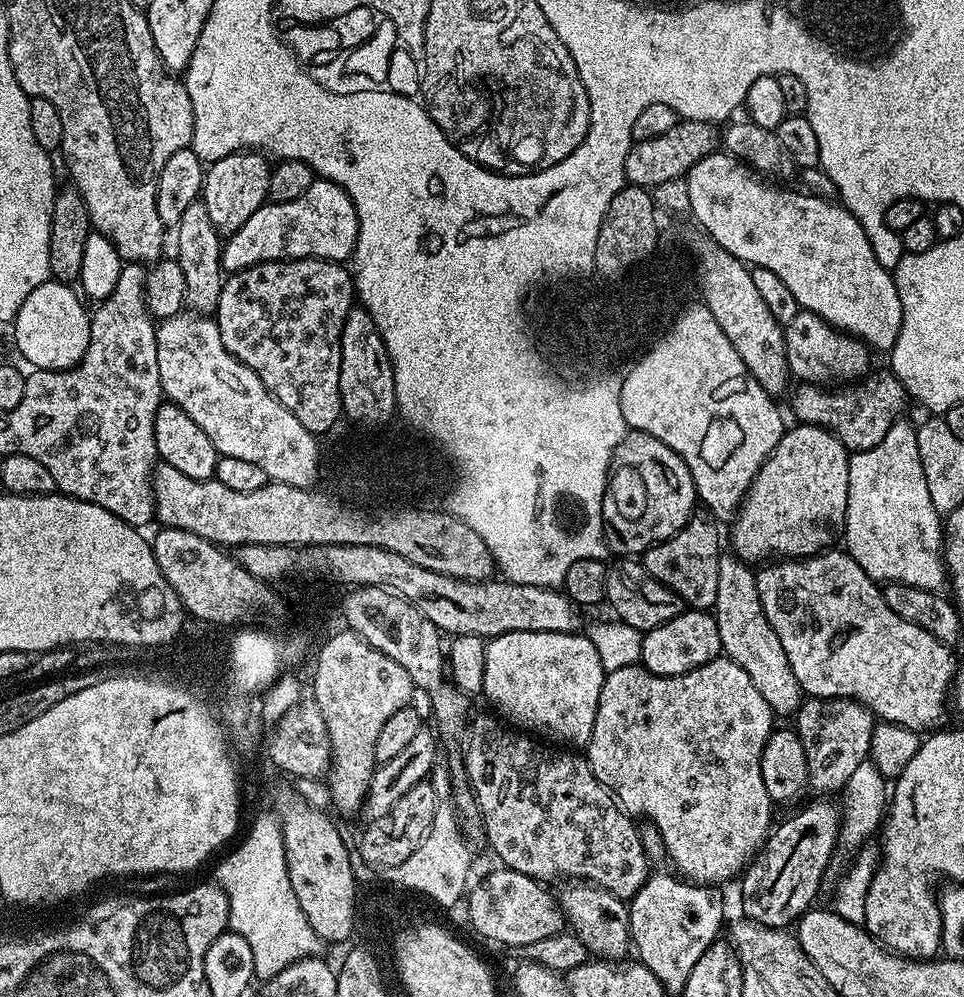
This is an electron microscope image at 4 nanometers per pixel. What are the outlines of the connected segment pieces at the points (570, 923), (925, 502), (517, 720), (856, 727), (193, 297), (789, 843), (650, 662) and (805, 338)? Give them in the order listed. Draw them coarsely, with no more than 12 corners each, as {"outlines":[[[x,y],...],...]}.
{"outlines":[[[587,882],[558,892],[567,927],[593,957],[630,952],[628,907]],[[914,424],[849,455],[842,529],[871,580],[940,592]],[[507,632],[483,695],[509,725],[587,745],[605,675],[576,632]],[[805,699],[794,727],[811,791],[839,793],[869,759],[872,712]],[[203,199],[175,226],[187,307],[215,313],[225,282],[222,236]],[[840,808],[771,829],[739,881],[741,913],[787,929],[817,903]],[[685,610],[643,633],[639,663],[681,676],[721,655],[715,615]],[[801,310],[783,325],[788,371],[821,386],[856,382],[870,349]]]}

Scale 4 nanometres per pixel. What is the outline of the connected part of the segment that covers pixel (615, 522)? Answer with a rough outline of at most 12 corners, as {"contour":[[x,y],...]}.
{"contour":[[629,430],[604,491],[609,545],[643,554],[697,504],[679,454]]}

